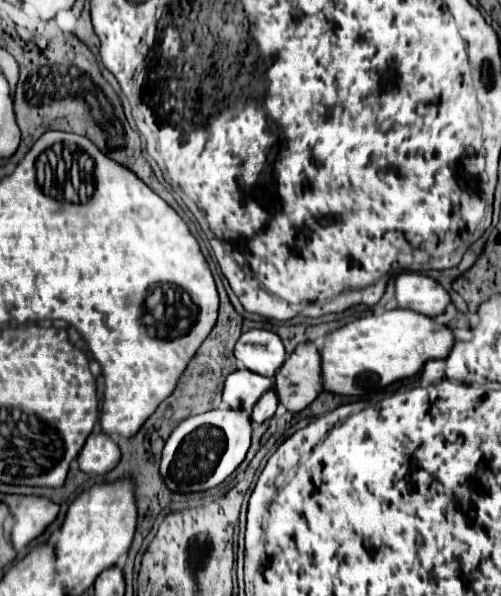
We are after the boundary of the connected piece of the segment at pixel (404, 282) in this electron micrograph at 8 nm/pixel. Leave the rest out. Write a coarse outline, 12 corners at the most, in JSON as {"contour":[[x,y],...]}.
{"contour":[[417,272],[395,278],[395,300],[425,316],[451,302],[439,282]]}

